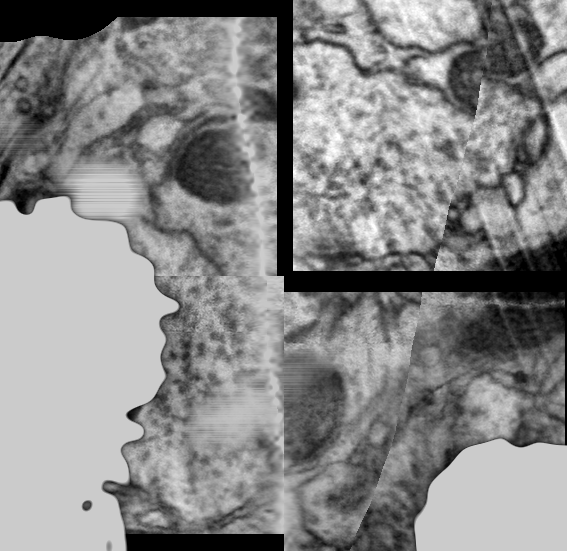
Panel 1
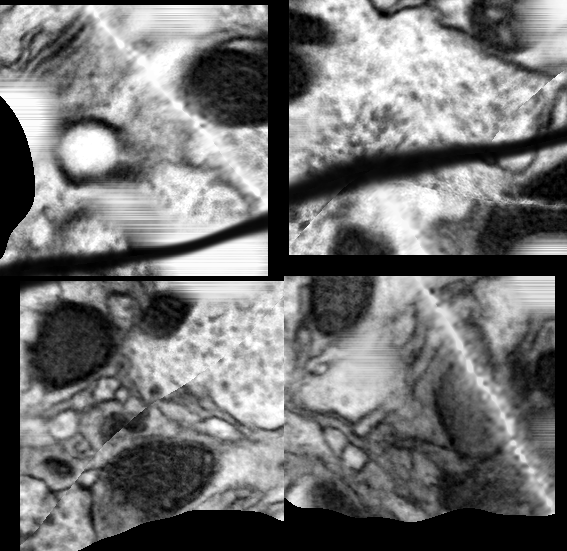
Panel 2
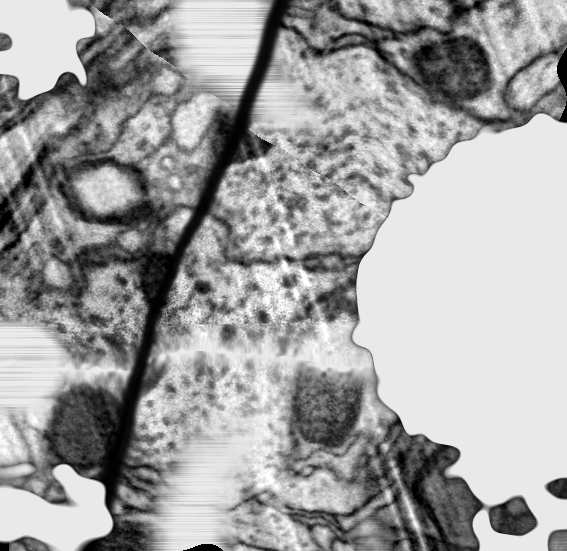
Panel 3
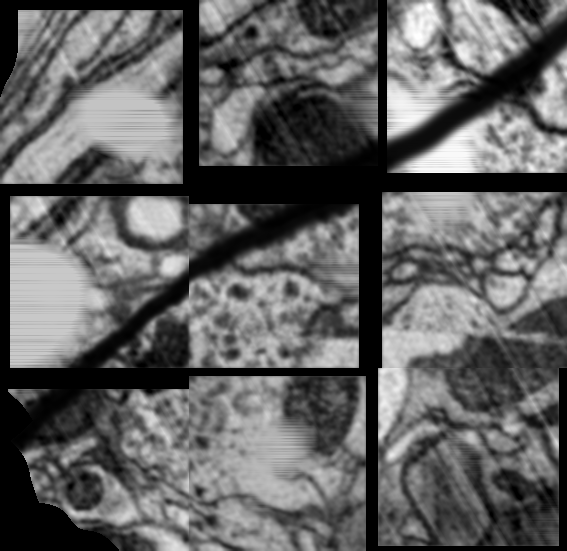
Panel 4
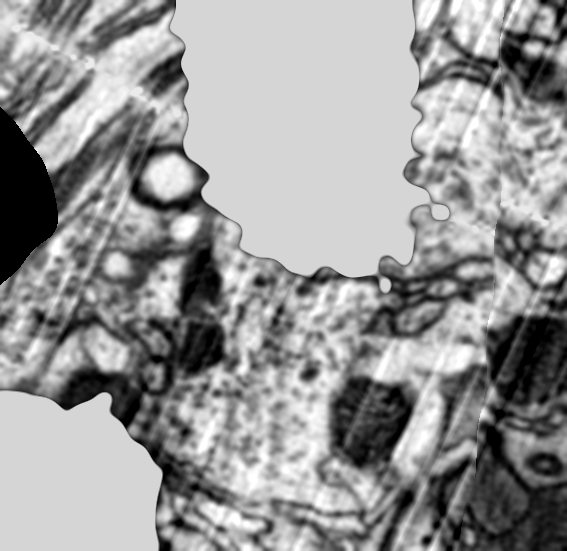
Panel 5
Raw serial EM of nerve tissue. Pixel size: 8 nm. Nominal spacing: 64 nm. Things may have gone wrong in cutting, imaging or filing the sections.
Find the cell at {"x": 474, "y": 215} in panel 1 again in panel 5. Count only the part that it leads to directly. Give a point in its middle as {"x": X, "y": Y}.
{"x": 542, "y": 269}

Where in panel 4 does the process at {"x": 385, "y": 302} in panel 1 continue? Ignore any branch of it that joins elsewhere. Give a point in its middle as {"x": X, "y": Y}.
{"x": 407, "y": 270}

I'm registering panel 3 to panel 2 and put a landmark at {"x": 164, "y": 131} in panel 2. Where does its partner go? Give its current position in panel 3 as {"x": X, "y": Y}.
{"x": 174, "y": 170}

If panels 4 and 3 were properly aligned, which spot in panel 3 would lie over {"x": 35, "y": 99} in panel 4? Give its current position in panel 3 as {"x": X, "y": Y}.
{"x": 9, "y": 89}

